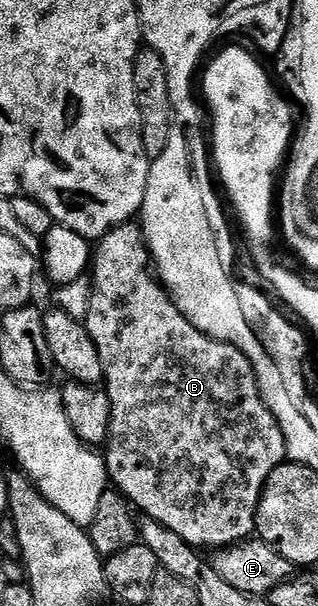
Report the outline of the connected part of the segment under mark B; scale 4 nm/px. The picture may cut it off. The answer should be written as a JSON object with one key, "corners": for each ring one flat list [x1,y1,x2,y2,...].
{"corners":[[136,222,120,223,96,244,91,255,91,286,89,288,89,304,84,320,91,341,99,349,99,361,103,361,105,374,103,386,111,397,111,429,109,441,103,448,103,458,107,479,116,490,120,491,138,512,148,518,167,525,174,533,179,533,183,541,198,549,220,549,230,547,232,543,242,543,250,538,257,529,257,506,261,500,261,490,265,487,267,477,280,463,286,462,285,438,283,429,279,429,279,421,267,409,263,397,257,388,255,369,249,356,240,347,227,341,213,339,207,333,195,329,188,317,173,304,173,298,159,282,151,270,151,256,145,245,145,233]]}

